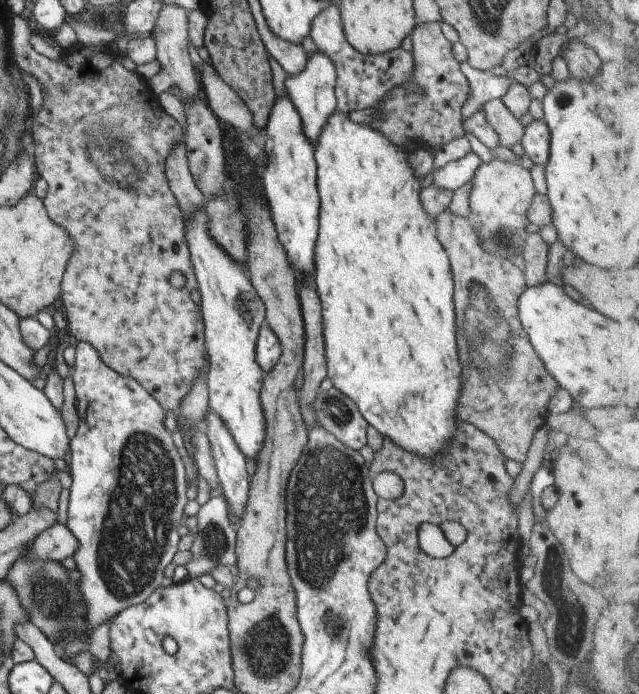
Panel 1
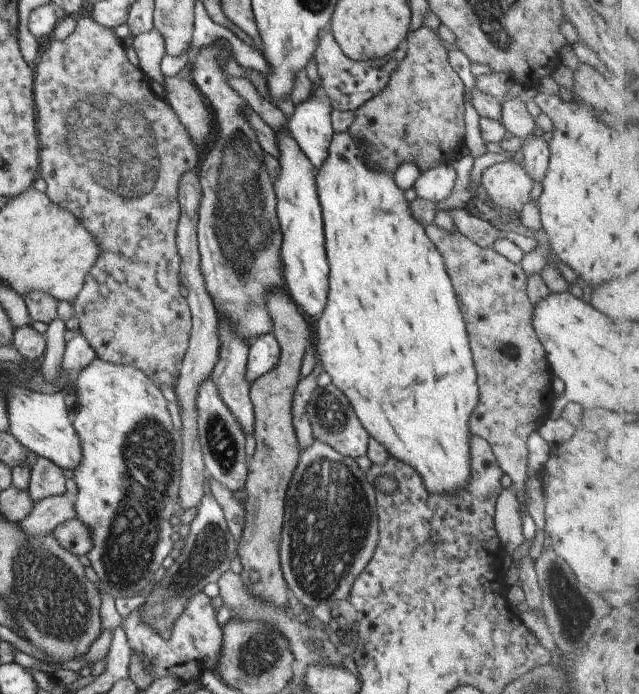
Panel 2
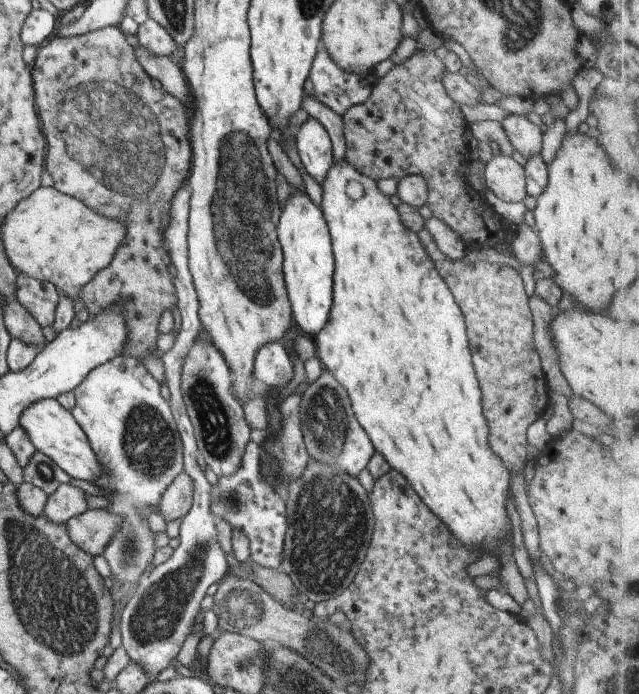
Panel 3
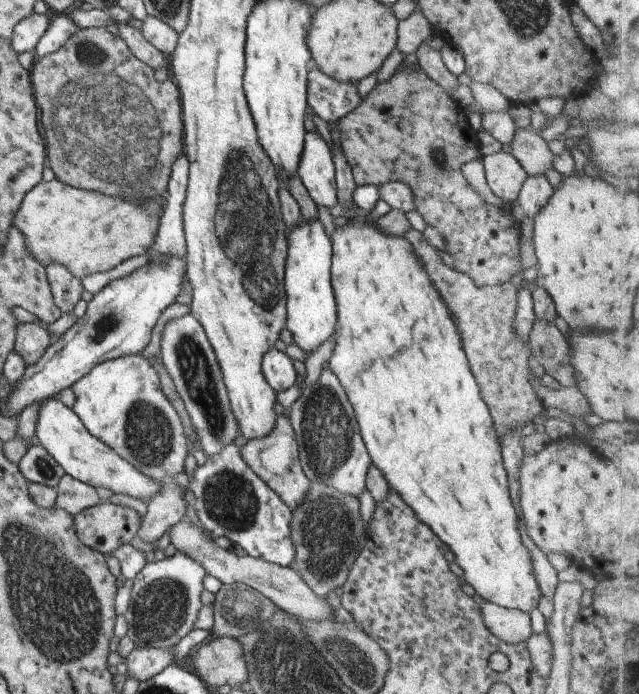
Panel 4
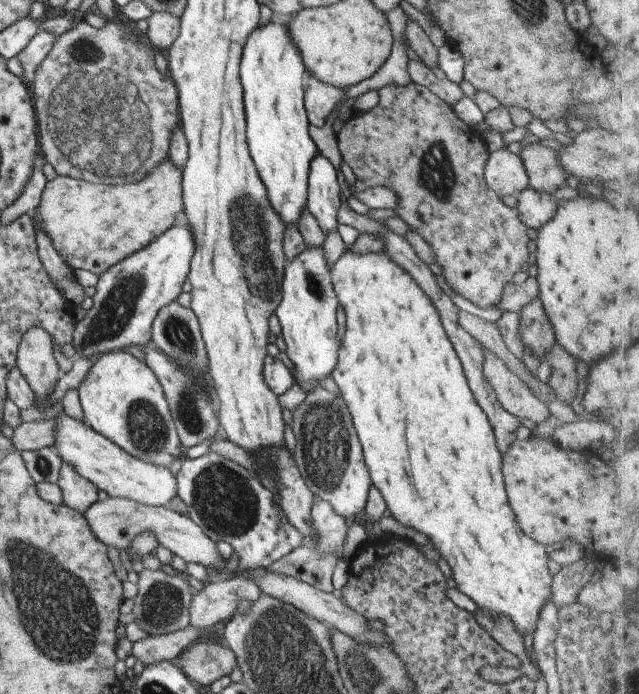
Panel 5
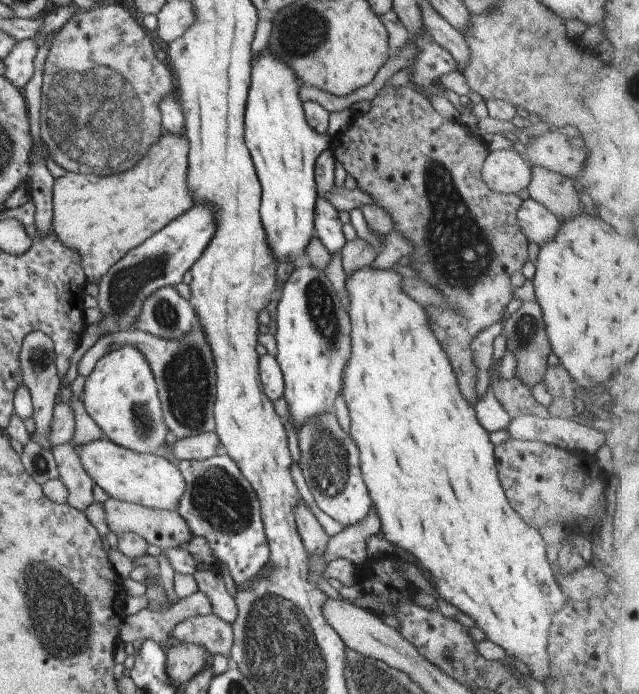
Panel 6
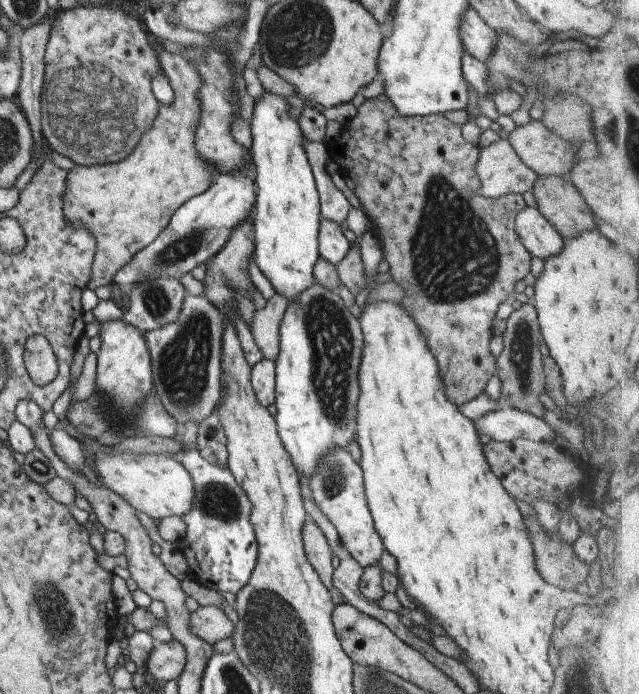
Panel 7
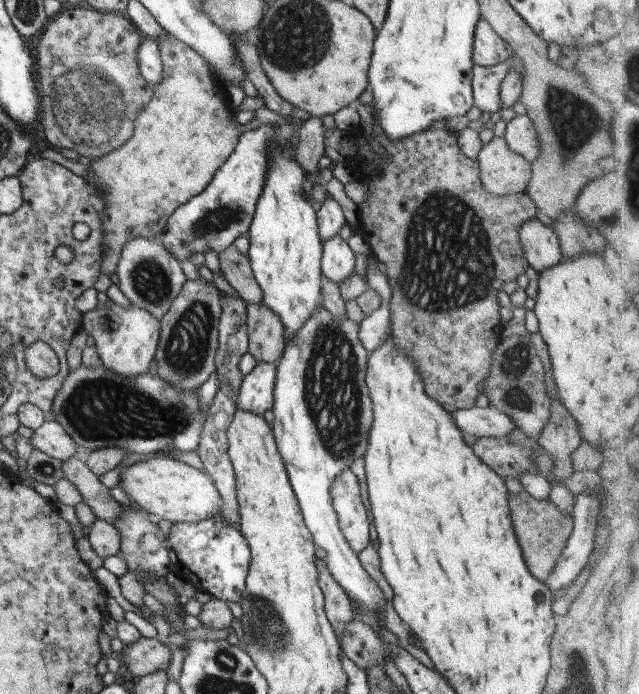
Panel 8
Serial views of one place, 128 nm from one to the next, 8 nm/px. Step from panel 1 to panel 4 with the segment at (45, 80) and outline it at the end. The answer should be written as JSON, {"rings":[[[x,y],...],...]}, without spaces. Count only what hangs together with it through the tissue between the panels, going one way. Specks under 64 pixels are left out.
{"rings":[[[93,27],[73,32],[55,52],[48,54],[46,57],[43,56],[43,58],[33,59],[28,74],[37,107],[40,136],[44,140],[45,165],[52,170],[57,182],[61,182],[65,186],[71,186],[71,188],[85,190],[85,192],[99,192],[103,196],[114,196],[119,200],[129,200],[129,202],[135,202],[135,204],[149,202],[153,198],[164,200],[171,166],[173,166],[175,158],[181,156],[184,150],[182,142],[183,124],[177,85],[171,78],[167,78],[163,82],[157,82],[153,77],[153,71],[150,66],[143,64],[141,60],[137,60],[137,57],[133,56],[133,52],[127,48],[121,37],[109,33],[105,27]]]}

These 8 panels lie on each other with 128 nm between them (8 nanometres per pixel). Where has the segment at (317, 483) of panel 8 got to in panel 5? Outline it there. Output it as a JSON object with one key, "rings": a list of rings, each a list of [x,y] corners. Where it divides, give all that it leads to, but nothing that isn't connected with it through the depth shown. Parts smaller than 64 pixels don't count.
{"rings":[[[305,247],[289,262],[285,262],[281,300],[274,313],[281,327],[285,354],[293,364],[294,382],[306,393],[319,387],[319,382],[325,376],[331,375],[331,370],[335,368],[337,350],[339,350],[335,319],[337,306],[338,300],[323,258],[323,248]]]}

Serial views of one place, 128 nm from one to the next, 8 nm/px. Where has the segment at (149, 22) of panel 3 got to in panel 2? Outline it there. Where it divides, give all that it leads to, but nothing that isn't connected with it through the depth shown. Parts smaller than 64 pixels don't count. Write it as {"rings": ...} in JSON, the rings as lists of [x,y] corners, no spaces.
{"rings":[[[155,29],[133,37],[130,44],[138,59],[138,67],[149,80],[156,81],[162,88],[165,77],[159,69],[159,62],[165,55],[163,38]]]}

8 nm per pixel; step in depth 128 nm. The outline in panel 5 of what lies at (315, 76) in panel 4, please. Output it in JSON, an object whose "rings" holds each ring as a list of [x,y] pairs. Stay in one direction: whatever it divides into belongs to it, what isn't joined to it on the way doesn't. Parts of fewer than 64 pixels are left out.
{"rings":[[[309,76],[307,88],[304,91],[305,116],[311,126],[323,126],[331,112],[345,102],[343,88],[323,84]]]}

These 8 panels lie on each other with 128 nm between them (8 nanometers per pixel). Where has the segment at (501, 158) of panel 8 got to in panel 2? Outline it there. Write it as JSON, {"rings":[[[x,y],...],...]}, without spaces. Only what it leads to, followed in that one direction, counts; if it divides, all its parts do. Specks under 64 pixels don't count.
{"rings":[[[519,159],[499,161],[480,174],[487,199],[496,207],[519,214],[530,198],[532,180],[519,165]]]}

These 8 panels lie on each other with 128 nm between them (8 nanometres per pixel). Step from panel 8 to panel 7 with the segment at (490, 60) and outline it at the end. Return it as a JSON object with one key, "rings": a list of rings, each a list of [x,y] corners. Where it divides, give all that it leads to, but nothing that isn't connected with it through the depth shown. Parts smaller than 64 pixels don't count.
{"rings":[[[469,8],[469,12],[465,12],[465,24],[461,24],[459,38],[465,52],[483,63],[487,60],[487,56],[491,56],[495,48],[497,34],[483,24],[483,20],[479,18],[475,10]]]}

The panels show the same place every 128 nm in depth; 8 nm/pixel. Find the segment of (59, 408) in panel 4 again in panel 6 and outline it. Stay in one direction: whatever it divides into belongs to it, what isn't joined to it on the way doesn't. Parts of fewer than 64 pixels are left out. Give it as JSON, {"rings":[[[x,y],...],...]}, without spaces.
{"rings":[[[103,437],[87,442],[85,446],[70,445],[77,452],[81,468],[109,497],[155,510],[173,510],[178,505],[185,482],[177,466],[161,455],[133,452]]]}

